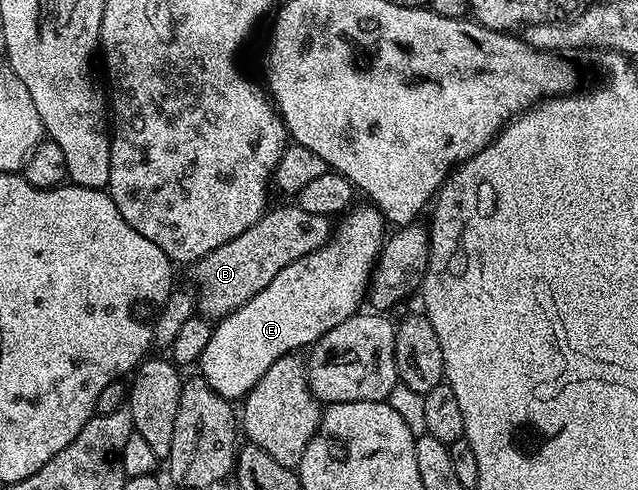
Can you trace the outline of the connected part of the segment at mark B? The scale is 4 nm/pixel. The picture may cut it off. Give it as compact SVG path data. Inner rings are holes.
M297 205L271 206L256 221L256 225L244 229L240 237L224 241L220 249L212 249L212 253L193 264L197 310L210 321L230 315L248 301L252 301L252 297L256 297L256 293L260 293L260 289L264 289L264 285L268 285L268 281L272 281L272 277L276 277L280 269L321 249L330 240L331 230L331 216L304 213L304 209Z

